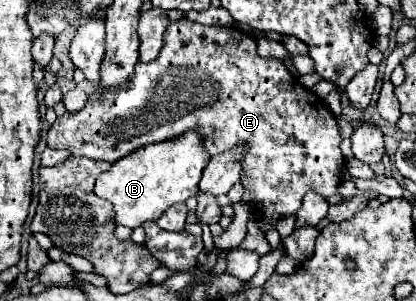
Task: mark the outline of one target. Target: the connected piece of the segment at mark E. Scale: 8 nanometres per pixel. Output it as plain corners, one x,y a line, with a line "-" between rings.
182,17
178,21
170,21
166,33
164,33
164,47
160,51
160,55
156,57
156,61
152,63
138,63
136,65
136,71
132,73
132,77
128,77
128,81
124,81
122,85
118,85
116,89
110,89
108,93
104,93
100,97
100,93
94,93
88,97
88,103
84,105
84,109
80,109
78,113
64,113
60,119
56,119
56,123
48,129
46,133
46,143
50,149
64,149
68,151
70,155
74,157
90,157
90,159
102,159
102,161
118,161
126,155
130,155
134,149
138,147
144,147
144,145
150,145
150,143
160,143
160,141
168,141
168,139
174,139
174,137
182,137
184,133
188,131
196,131
202,139
202,147
206,153
210,155
218,155
218,153
224,153
224,151
232,151
236,147
242,147
244,149
244,157
242,157
242,185
244,185
244,191
248,191
252,195
252,211
256,213
256,217
260,219
260,229
266,233
270,227
276,227
284,217
290,217
290,215
296,215
296,211
300,209
300,201
302,197
308,193
308,191
316,191
318,195
322,197
330,197
330,195
336,195
338,193
338,187
344,179
344,169
346,169
346,159
340,151
340,141
342,141
342,135
340,135
340,127
338,127
338,121
336,117
330,113
330,109
326,107
326,103
316,97
310,89
302,87
298,83
298,79
294,79
286,65
280,61
280,59
272,59
272,57
260,57
258,51
256,51
256,39
238,29
238,27
220,27
220,25
200,25
200,23
194,23
190,21
188,17

